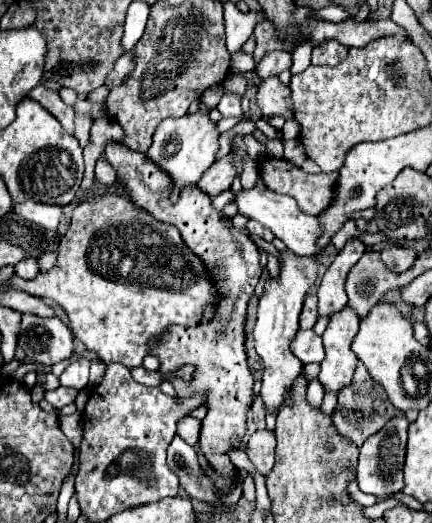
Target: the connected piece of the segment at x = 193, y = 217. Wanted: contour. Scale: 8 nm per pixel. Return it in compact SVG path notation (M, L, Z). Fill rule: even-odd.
M111 142L105 148L105 158L117 172L117 182L127 190L133 204L147 210L153 218L161 222L169 222L179 228L185 244L201 256L207 270L211 272L215 286L223 294L223 300L217 304L217 314L209 324L199 324L195 328L171 326L165 332L165 338L157 342L153 356L161 360L161 372L169 376L169 382L175 386L179 398L187 398L195 392L207 392L207 416L203 420L199 446L209 460L209 464L223 476L237 476L237 468L229 460L229 448L233 448L231 438L237 434L243 438L245 434L245 418L253 402L253 374L245 356L245 310L247 302L259 282L261 266L259 266L259 250L255 242L241 230L237 230L231 220L215 210L211 198L201 194L197 186L183 188L177 202L171 202L171 184L173 180L167 176L163 168L157 168L149 162L149 158L141 152L133 152L119 142ZM185 364L193 364L195 376L191 382L179 380L173 372Z

